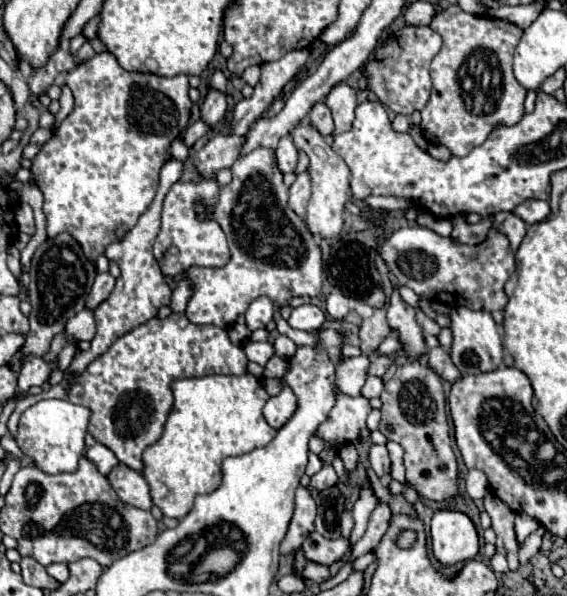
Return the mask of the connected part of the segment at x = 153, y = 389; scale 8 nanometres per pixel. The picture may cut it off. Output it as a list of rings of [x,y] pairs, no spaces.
[[[171,314],[163,320],[153,318],[121,336],[85,368],[67,398],[73,404],[87,404],[91,410],[89,432],[95,440],[107,446],[121,464],[141,472],[145,466],[141,456],[149,444],[161,438],[165,420],[173,408],[173,380],[207,374],[239,376],[245,372],[247,356],[241,346],[229,340],[227,330],[197,326],[185,314]]]

